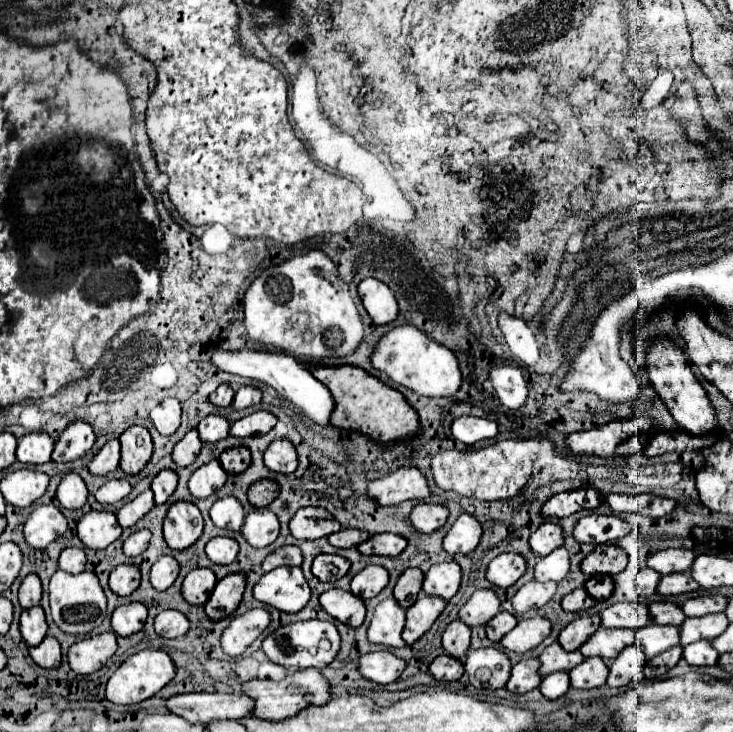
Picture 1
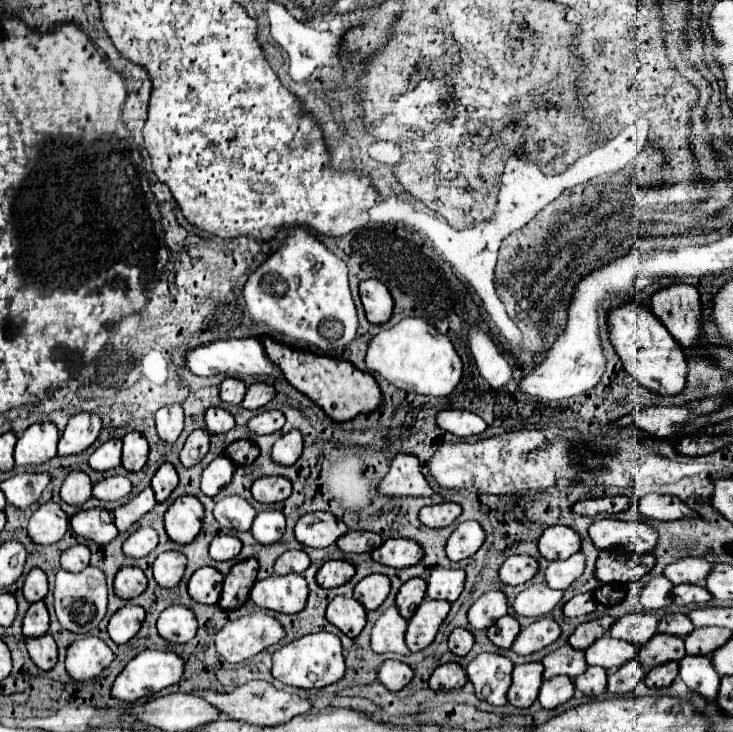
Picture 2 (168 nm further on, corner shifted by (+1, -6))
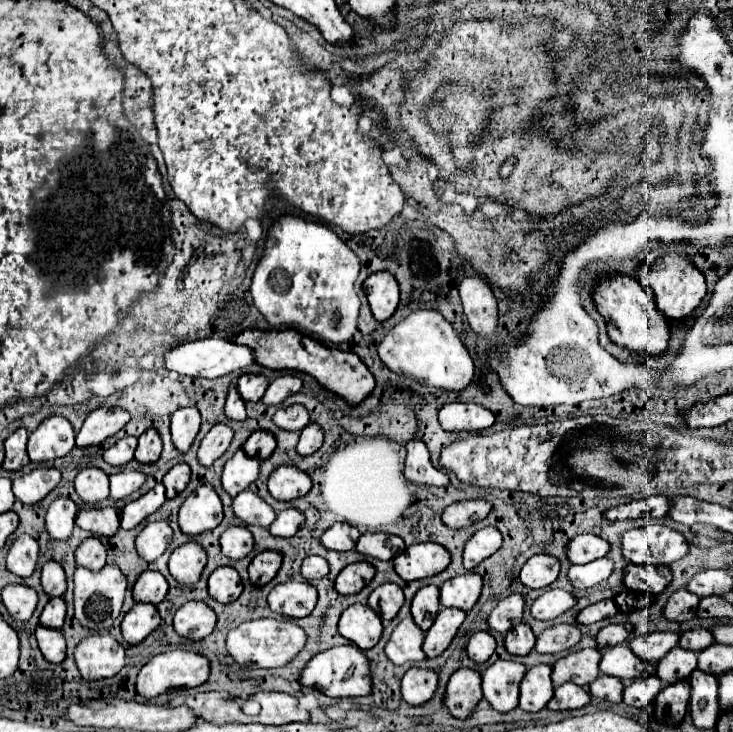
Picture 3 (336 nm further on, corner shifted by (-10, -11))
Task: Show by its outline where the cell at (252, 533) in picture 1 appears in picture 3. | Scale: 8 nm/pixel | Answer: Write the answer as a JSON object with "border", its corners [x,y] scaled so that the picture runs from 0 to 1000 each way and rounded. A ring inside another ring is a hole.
{"border":[[[387,695],[377,712],[368,717],[368,725],[371,731],[377,734],[398,734],[415,714],[415,701],[407,698],[407,695]]]}

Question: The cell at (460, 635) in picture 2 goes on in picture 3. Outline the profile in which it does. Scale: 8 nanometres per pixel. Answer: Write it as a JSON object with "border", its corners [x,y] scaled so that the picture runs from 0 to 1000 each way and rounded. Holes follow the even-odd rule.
{"border":[[[655,862],[655,865],[647,865],[638,876],[638,898],[649,906],[663,906],[668,900],[668,895],[674,892],[677,887],[677,873],[663,865],[663,862]]]}

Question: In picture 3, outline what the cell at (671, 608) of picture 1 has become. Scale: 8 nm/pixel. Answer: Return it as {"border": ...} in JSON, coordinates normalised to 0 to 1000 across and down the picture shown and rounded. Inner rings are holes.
{"border":[[[944,859],[930,865],[928,884],[941,887],[941,889],[958,889],[974,878],[974,867],[966,859]]]}

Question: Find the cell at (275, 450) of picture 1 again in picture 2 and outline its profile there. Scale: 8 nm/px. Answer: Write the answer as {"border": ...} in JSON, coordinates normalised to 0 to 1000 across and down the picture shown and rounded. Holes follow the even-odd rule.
{"border":[[[400,587],[400,590],[383,596],[383,598],[372,607],[370,626],[372,626],[375,634],[383,634],[383,637],[400,637],[400,631],[408,628],[411,615],[413,615],[411,593],[408,593],[405,587]]]}

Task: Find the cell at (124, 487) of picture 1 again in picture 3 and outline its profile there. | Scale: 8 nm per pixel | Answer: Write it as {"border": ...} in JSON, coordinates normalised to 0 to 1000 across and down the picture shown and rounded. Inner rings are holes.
{"border":[[[164,643],[150,649],[150,679],[169,682],[188,671],[199,657],[199,649],[191,643]]]}

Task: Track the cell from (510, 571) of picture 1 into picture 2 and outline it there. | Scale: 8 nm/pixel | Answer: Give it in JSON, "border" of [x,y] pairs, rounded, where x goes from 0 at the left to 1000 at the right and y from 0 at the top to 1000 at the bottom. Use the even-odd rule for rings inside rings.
{"border":[[[694,760],[681,776],[681,790],[686,798],[694,798],[694,801],[716,798],[730,787],[733,776],[735,770],[724,760]]]}

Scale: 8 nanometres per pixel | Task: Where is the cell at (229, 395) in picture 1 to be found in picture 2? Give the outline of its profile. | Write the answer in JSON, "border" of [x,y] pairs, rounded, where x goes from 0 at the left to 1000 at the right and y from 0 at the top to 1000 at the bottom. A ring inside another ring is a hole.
{"border":[[[310,516],[302,522],[302,546],[310,549],[310,552],[329,552],[332,541],[334,541],[334,525],[329,519],[321,519],[321,516]]]}

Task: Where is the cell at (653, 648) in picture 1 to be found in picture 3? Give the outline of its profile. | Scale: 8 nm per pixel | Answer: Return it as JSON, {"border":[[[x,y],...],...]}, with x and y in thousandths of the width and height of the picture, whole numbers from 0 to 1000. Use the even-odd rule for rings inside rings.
{"border":[[[920,884],[917,889],[911,889],[911,895],[906,895],[906,900],[900,900],[898,925],[903,928],[906,936],[933,930],[950,914],[950,903],[952,903],[950,889],[933,889],[930,884]]]}

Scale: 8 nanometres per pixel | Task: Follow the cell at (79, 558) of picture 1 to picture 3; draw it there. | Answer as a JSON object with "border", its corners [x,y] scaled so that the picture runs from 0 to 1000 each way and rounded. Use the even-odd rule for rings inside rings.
{"border":[[[120,734],[104,750],[104,769],[123,780],[136,780],[145,772],[145,747],[134,734]]]}

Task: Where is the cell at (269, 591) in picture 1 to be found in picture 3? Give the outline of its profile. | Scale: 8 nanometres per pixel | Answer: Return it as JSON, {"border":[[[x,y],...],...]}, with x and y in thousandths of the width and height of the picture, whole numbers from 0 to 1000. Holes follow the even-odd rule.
{"border":[[[390,794],[377,799],[366,813],[371,835],[393,843],[417,843],[431,827],[431,802],[412,794]]]}

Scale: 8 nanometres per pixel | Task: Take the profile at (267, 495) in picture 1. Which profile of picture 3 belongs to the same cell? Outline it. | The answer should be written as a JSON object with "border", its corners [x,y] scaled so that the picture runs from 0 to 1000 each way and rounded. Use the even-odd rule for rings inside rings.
{"border":[[[382,635],[379,641],[374,641],[366,657],[368,673],[382,684],[401,684],[417,676],[423,665],[426,665],[423,649],[417,649],[401,635]]]}

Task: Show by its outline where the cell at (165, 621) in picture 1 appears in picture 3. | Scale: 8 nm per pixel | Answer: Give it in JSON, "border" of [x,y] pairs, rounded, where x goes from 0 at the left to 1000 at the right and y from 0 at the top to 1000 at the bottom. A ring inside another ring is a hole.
{"border":[[[256,821],[237,840],[237,859],[243,867],[270,876],[284,870],[295,854],[295,837],[278,821]]]}

